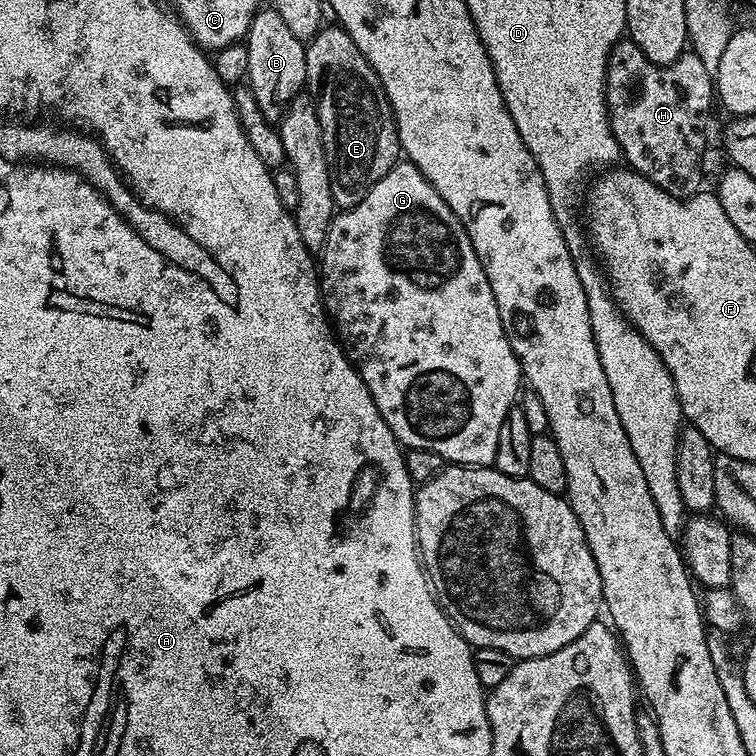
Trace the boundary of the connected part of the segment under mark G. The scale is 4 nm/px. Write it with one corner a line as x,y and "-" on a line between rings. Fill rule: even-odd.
398,162
386,175
378,178
378,182
374,182
370,194
366,194
366,198
362,198
362,202
358,202
358,206
337,211
333,215
332,225
330,226
328,237
322,249
323,256
324,261
321,259
318,264
318,275
320,278
320,299
324,301
325,313
330,317
330,323
335,335
339,339
340,347
344,350
344,355
356,367
356,373
360,375
362,382
366,382
366,390
370,390
370,398
374,398
374,406
378,406
378,414
382,414
386,426
390,426
390,430
395,434
401,445
405,449
421,448
422,450
434,450
434,454
438,454
445,462
452,466
495,465
496,451
498,450
498,434
502,434
502,422
506,422
506,414
517,403
518,397
522,392
520,357
514,354
512,343
508,340
508,331
502,326
502,318
498,314
498,302
494,302
494,290
490,290
490,282
486,278
486,270
482,270
482,262
478,262
478,254
474,250
474,246
470,242
470,238
466,234
462,222
456,217
454,210
450,210
450,206
446,206
442,194
438,194
438,190
434,190
434,186
430,186
430,182
422,174
422,170
418,170
418,166
407,162

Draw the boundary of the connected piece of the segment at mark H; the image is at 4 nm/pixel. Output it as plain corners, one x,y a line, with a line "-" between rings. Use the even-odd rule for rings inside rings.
621,38
613,46
608,59
604,86
604,97
608,102
608,121
627,167
654,182
654,186
664,187
666,194
671,196
687,198
701,191
704,143
708,140
708,119
712,116
712,104
714,108
714,73
702,66
702,58
685,50
673,64
651,64
632,39

